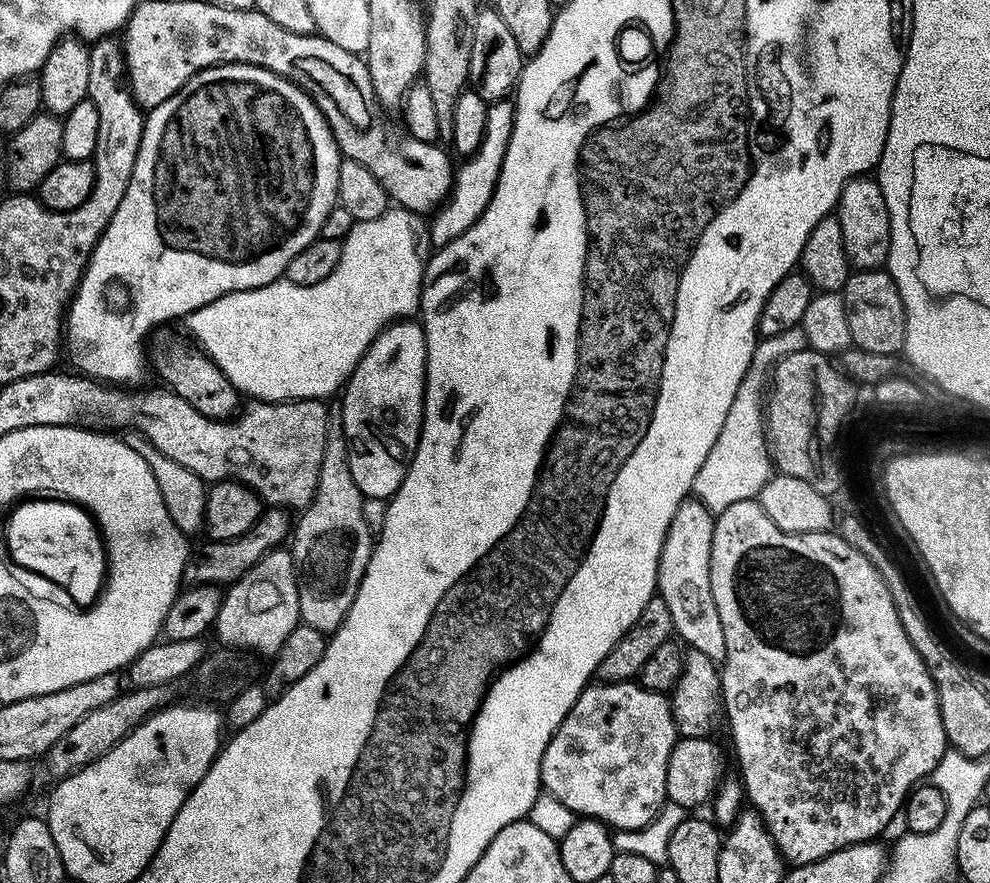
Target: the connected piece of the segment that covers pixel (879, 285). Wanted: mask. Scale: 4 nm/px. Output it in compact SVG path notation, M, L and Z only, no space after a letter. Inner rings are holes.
M856 270L849 275L843 293L846 320L852 344L870 354L903 353L906 338L906 314L902 294L898 294L895 276L886 270Z

